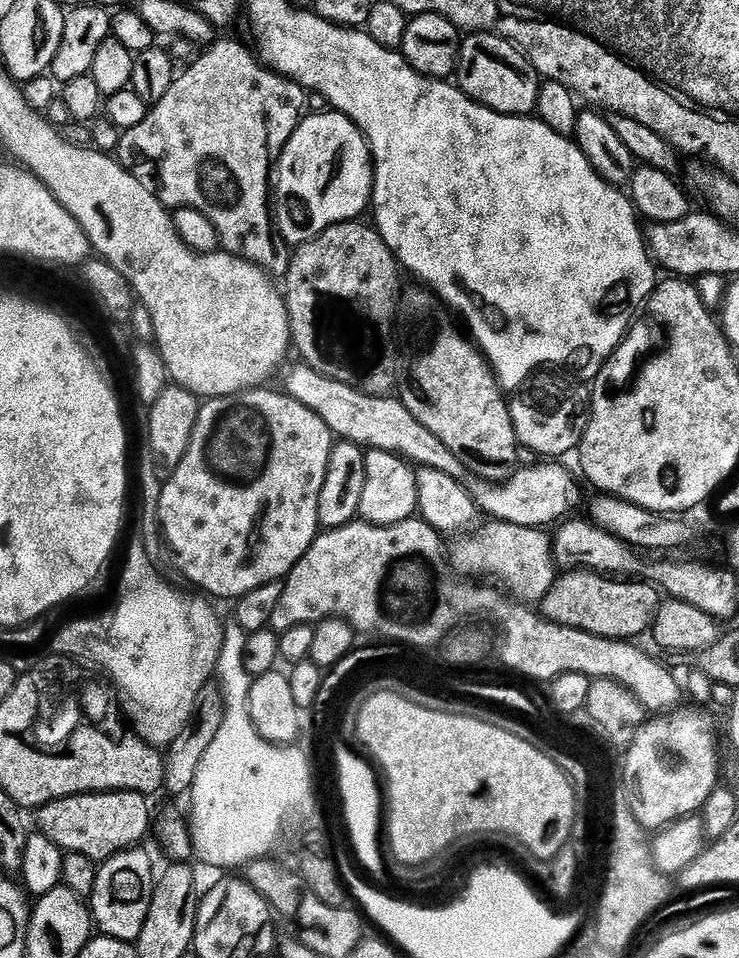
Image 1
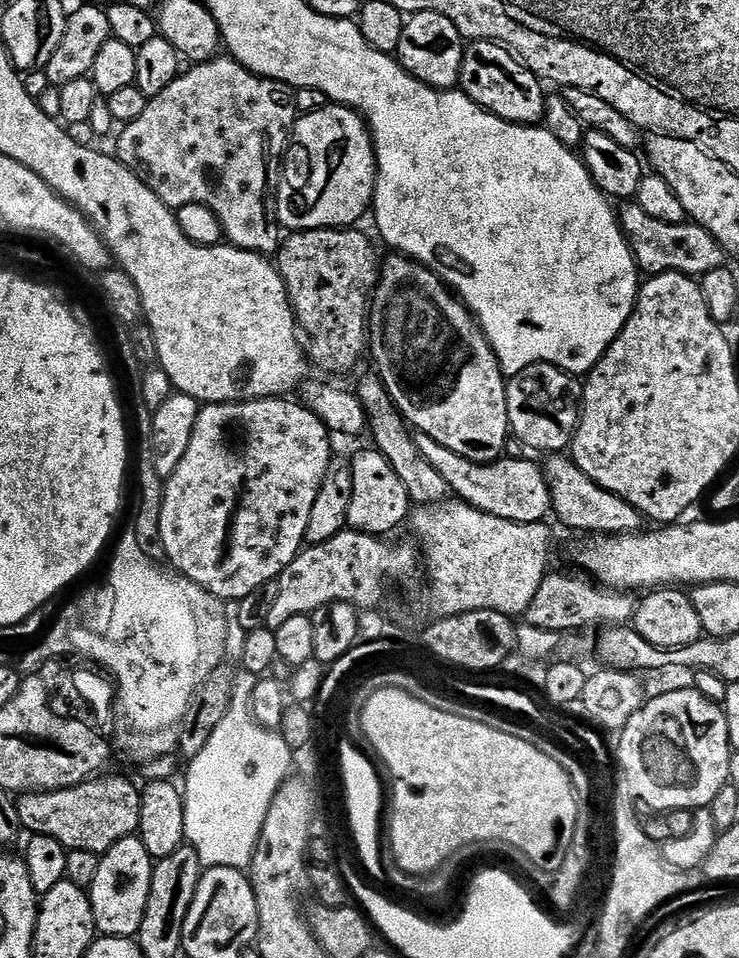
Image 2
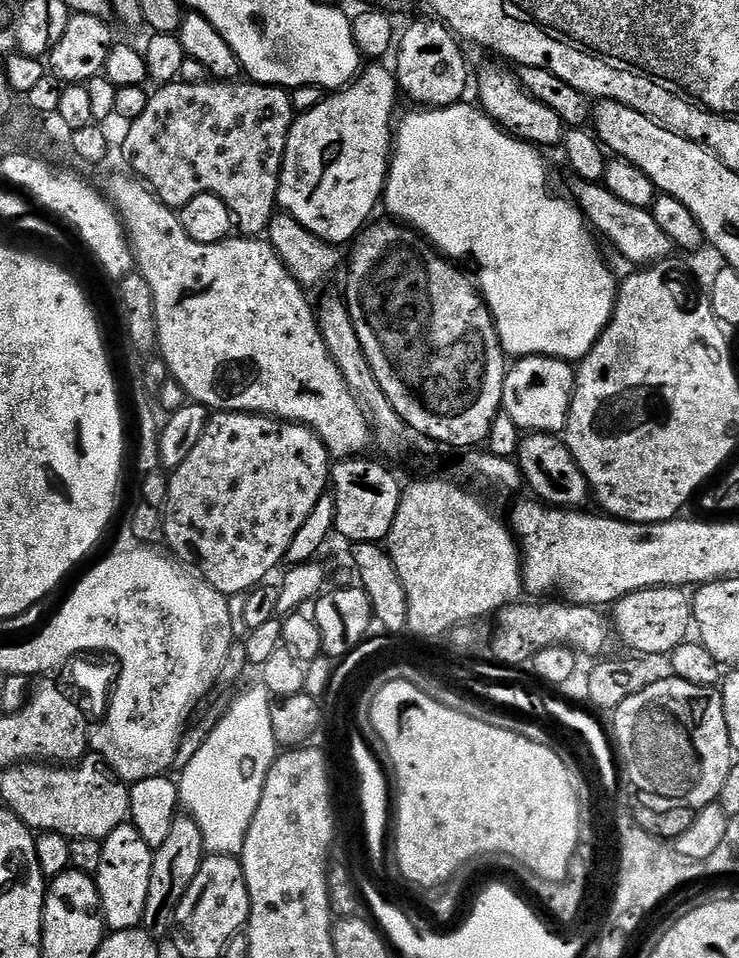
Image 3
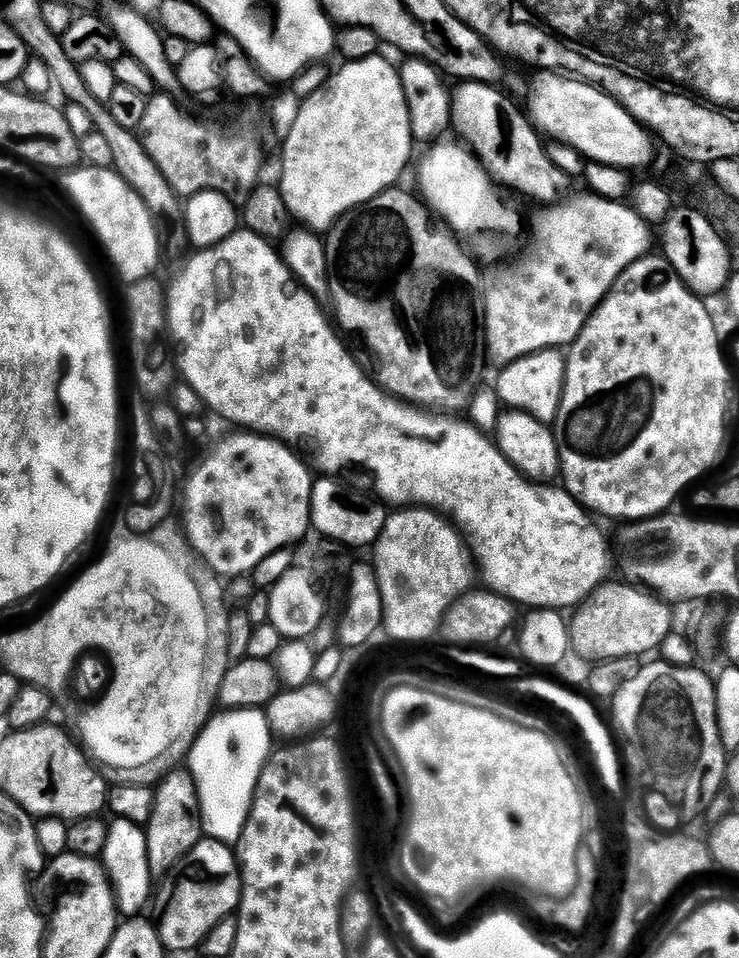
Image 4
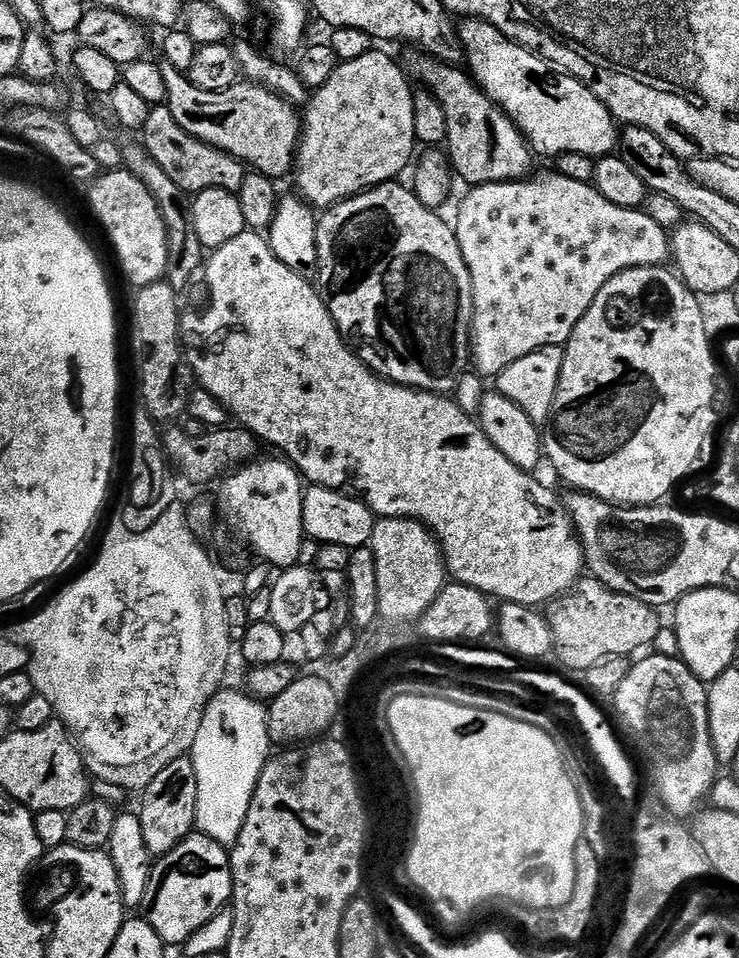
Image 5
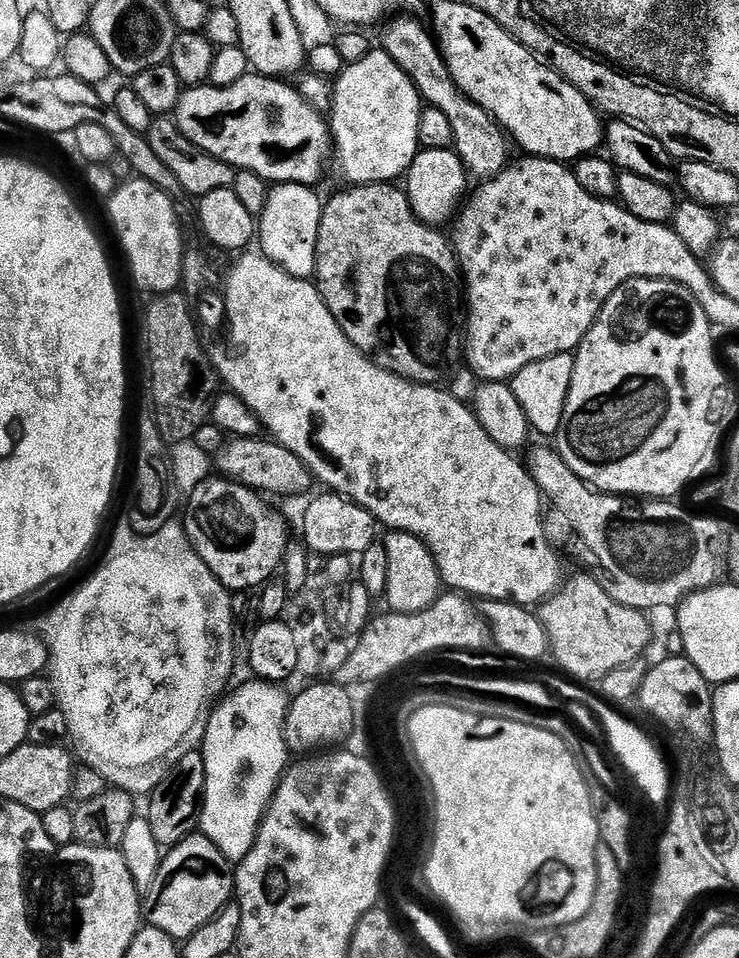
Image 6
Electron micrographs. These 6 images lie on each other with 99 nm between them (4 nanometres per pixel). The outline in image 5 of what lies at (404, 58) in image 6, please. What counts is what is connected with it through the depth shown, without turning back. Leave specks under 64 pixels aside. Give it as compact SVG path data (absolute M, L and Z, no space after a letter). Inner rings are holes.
M424 56L418 61L414 70L432 97L442 106L446 114L446 155L454 169L455 175L465 180L465 185L502 184L505 180L523 180L529 175L534 161L534 153L528 147L528 141L518 130L518 126L505 112L485 94L483 88L477 87L471 75L457 65L447 64L435 57Z

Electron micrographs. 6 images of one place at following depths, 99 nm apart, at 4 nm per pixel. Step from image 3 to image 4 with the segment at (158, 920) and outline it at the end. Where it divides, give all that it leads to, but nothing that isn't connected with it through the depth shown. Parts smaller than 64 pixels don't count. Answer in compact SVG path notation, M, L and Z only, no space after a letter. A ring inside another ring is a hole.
M187 769L179 770L167 773L165 781L155 789L153 812L145 827L149 872L156 880L168 875L179 863L181 865L204 836L196 784Z

